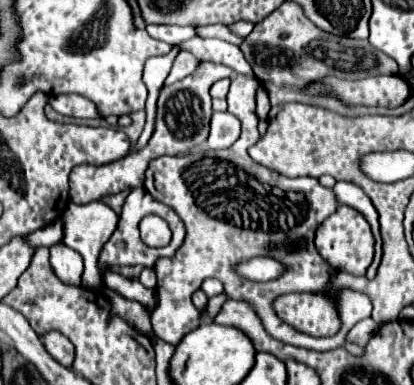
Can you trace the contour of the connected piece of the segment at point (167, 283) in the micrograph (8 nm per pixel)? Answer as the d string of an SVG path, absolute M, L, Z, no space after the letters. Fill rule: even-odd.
M234 75L232 77L232 85L230 85L230 93L228 93L228 111L232 115L236 115L242 123L242 133L238 137L238 141L234 145L230 145L228 149L194 149L186 155L174 155L174 157L156 157L150 161L150 167L146 171L146 179L144 179L144 187L146 191L166 203L168 207L172 207L184 221L186 225L186 239L182 243L182 247L176 251L176 255L172 259L158 259L154 271L158 275L158 287L156 287L156 295L158 295L158 305L152 311L152 329L154 335L170 345L178 345L178 341L184 335L190 333L194 329L194 325L198 325L200 321L200 313L192 303L192 293L200 289L202 281L206 277L216 277L224 283L224 289L228 293L228 297L238 297L244 301L250 301L256 309L256 313L260 315L266 331L270 333L274 339L290 343L290 345L298 345L298 347L308 347L314 351L330 351L336 347L342 347L346 341L346 333L362 319L370 317L372 313L372 301L368 295L354 291L354 289L334 289L332 291L332 299L336 301L336 309L338 309L338 317L342 321L342 327L336 335L332 337L312 337L308 333L300 333L294 327L286 325L284 321L280 321L280 317L276 315L272 303L276 297L286 295L286 293L320 293L320 291L330 291L332 287L332 279L334 279L334 271L332 267L320 257L316 245L314 245L314 235L316 229L320 227L320 223L332 215L338 207L336 195L332 193L332 189L322 187L318 183L318 179L312 177L296 177L296 179L288 179L280 173L274 173L258 163L254 163L246 149L252 147L258 139L260 133L256 129L258 125L258 115L256 115L256 89L258 83L254 81L252 75ZM256 255L270 255L280 259L288 269L286 273L276 279L276 281L268 281L268 283L252 283L246 279L240 279L234 271L232 265L248 259L248 257L256 257Z

